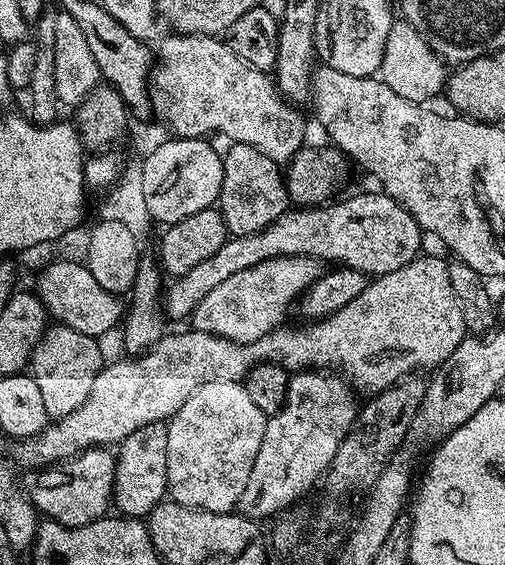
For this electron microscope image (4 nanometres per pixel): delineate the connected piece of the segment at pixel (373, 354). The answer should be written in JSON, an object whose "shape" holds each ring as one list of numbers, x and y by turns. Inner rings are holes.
{"shape":[[421,254,416,259,411,260,406,266,402,266,402,270,394,270,385,276,375,277,366,286,366,290,362,290,362,294,358,294,358,298,354,298,354,302,346,302,346,306,342,306,340,310,323,316,320,320,301,323,301,328,288,328,289,326,281,326,276,328,270,334,266,334,262,338,258,338,249,344,239,344,230,338,222,338,214,334,206,334,195,330,187,330,188,332,176,332,165,334,156,344,155,348,149,349,140,355,133,355,126,360,116,360,109,363,98,374,98,378,94,378,94,390,90,394,90,398,86,398,86,402,82,402,82,406,78,406,78,410,74,410,74,414,66,414,55,422,49,423,46,428,41,430,32,439,21,439,20,456,26,463,32,464,28,466,47,466,57,463,61,460,68,460,72,456,77,456,80,452,85,452,88,448,97,446,119,446,130,434,134,434,134,430,139,430,142,426,150,426,150,422,167,422,172,419,175,412,182,406,182,402,186,402,186,398,190,398,190,394,194,394,194,390,198,390,198,386,202,386,205,382,234,382,235,380,243,381,247,376,248,371,256,364,269,363,277,364,288,369,289,373,298,372,301,370,339,370,346,377,349,385,353,389,359,390,361,393,375,394,381,392,383,388,388,388,391,384,397,384,401,376,410,376,419,373,420,368,428,367,429,370,435,369,443,360,450,358,450,354,454,354,456,347,464,341,466,329,464,327,464,319,462,318,462,309,458,306,458,298,454,298,454,286,450,282,450,270,448,269,448,260,442,258,439,260,436,256,427,256]]}

